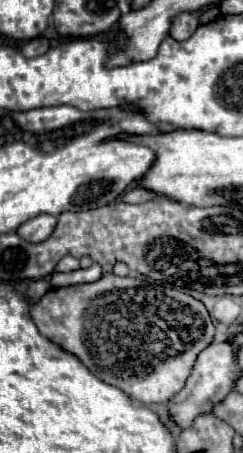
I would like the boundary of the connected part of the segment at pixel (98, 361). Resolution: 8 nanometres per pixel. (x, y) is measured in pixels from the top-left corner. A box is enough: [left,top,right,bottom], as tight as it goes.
[33,274,215,404]

